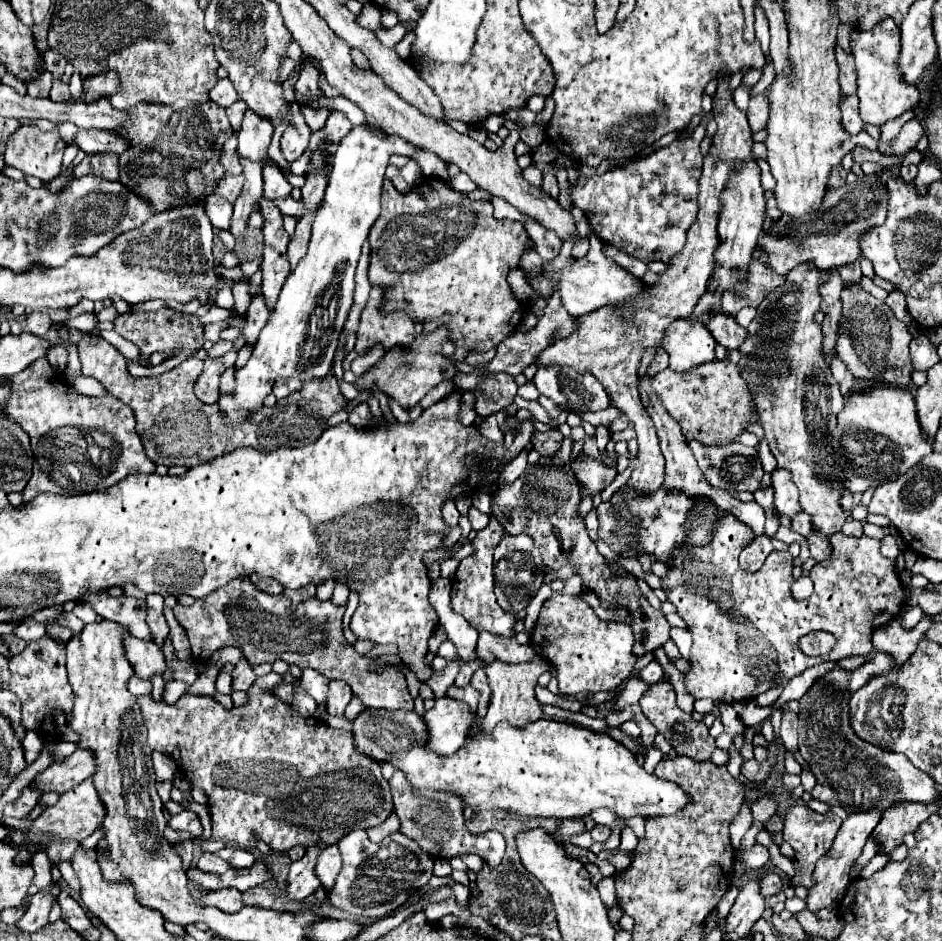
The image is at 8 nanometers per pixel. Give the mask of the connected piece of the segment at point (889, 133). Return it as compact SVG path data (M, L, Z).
M908 111L907 113L904 113L901 115L901 117L898 117L897 119L891 120L885 125L881 126L881 141L891 141L893 138L895 138L899 131L901 130L901 127L907 122L910 121L915 117L914 111Z

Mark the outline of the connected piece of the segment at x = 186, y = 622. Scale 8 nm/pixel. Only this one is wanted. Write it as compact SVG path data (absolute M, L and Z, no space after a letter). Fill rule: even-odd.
M235 577L221 589L209 593L203 599L197 599L191 607L177 605L173 611L175 611L175 617L181 623L181 627L185 627L185 631L187 631L187 637L191 643L191 657L197 663L209 663L213 653L231 645L231 647L239 647L251 665L273 663L277 659L283 659L291 665L299 665L301 669L305 669L305 667L317 669L327 679L341 679L351 685L353 693L359 695L363 705L369 709L385 707L385 709L413 711L413 697L407 691L405 675L399 671L399 667L383 667L383 663L377 665L375 671L371 671L373 659L359 655L355 651L355 647L343 637L343 621L341 619L343 619L345 607L335 607L331 601L319 601L317 597L311 597L307 601L301 601L293 609L291 599L287 599L285 595L269 595L265 591L259 591L251 583L249 577Z

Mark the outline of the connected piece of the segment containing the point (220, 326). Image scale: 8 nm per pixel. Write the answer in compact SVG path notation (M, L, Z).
M219 321L204 326L204 337L213 343L220 340L220 332L230 325L229 321Z

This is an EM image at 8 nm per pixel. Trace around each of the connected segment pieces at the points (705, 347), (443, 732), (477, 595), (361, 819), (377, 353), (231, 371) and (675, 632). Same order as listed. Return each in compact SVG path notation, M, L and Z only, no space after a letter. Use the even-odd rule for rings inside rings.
M691 319L673 321L663 339L663 349L669 353L669 367L677 373L715 361L715 347L717 341L707 327L695 325Z
M445 695L435 699L435 707L423 715L423 721L429 735L427 749L439 757L447 757L463 745L473 715L463 701Z
M477 492L472 496L472 505L477 507L481 512L490 515L489 525L481 531L477 531L477 537L473 539L473 547L475 547L475 553L465 557L453 579L451 579L451 603L453 603L453 611L463 615L465 621L477 629L479 633L481 631L489 631L493 635L499 635L499 637L513 637L513 627L517 623L517 619L503 611L497 603L497 597L493 593L495 589L495 581L493 581L493 551L495 547L499 545L499 541L503 539L505 531L503 531L503 525L497 521L497 517L492 515L491 511L491 496L488 493Z
M267 673L263 677L257 677L255 683L249 687L247 695L249 695L249 703L245 707L235 707L233 711L225 711L225 707L213 699L213 697L199 697L199 695L189 695L185 693L175 705L165 705L165 703L157 703L151 697L139 697L139 705L141 705L141 713L143 713L143 721L147 727L147 743L151 749L161 751L169 757L175 759L175 763L179 765L179 769L185 773L185 777L189 779L189 783L193 787L203 789L209 795L209 813L213 819L213 837L215 839L223 839L229 845L253 851L257 849L257 841L267 843L273 851L289 851L295 845L303 845L303 847L311 847L311 845L333 845L339 841L339 837L343 837L345 833L349 833L351 829L361 829L361 827L375 827L379 823L385 821L385 817L391 813L393 809L393 801L391 801L391 791L389 791L389 783L383 779L381 775L381 765L367 757L365 753L359 753L355 747L355 737L351 731L345 729L333 729L329 725L325 725L323 721L315 719L315 717L301 717L291 705L283 703L273 691L279 683L283 683L283 675L279 673Z
M373 345L373 347L369 347L365 353L357 355L357 359L351 363L351 371L359 377L359 375L363 375L367 369L371 369L383 355L385 355L385 347L383 347L383 345Z
M229 367L221 375L221 393L229 393L235 387L235 367Z
M671 629L671 639L675 641L675 645L679 647L679 651L681 651L681 655L687 659L689 657L689 649L691 649L691 645L693 645L693 637L691 637L691 633L687 633L687 629Z

